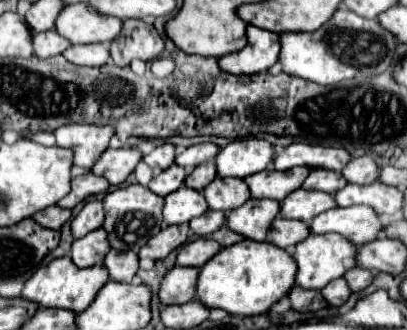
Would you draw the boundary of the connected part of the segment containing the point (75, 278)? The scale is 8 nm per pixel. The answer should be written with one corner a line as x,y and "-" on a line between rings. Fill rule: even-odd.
69,255
53,259
49,265
39,267
31,279
25,283
21,297
39,303
41,307
59,307
59,309
71,309
75,313
85,311
93,299
97,297
97,291
109,281
109,275
105,275
105,267
93,265
89,269
79,269

